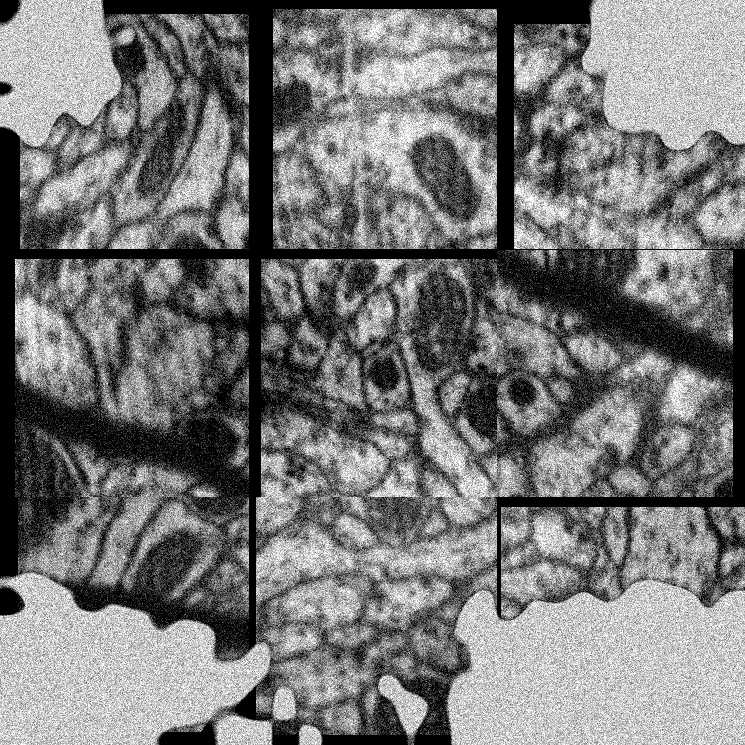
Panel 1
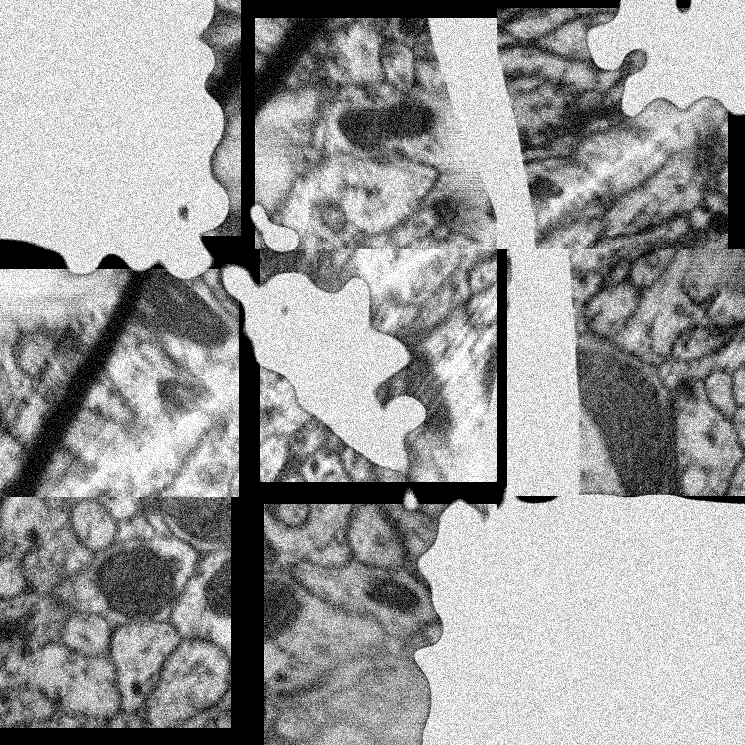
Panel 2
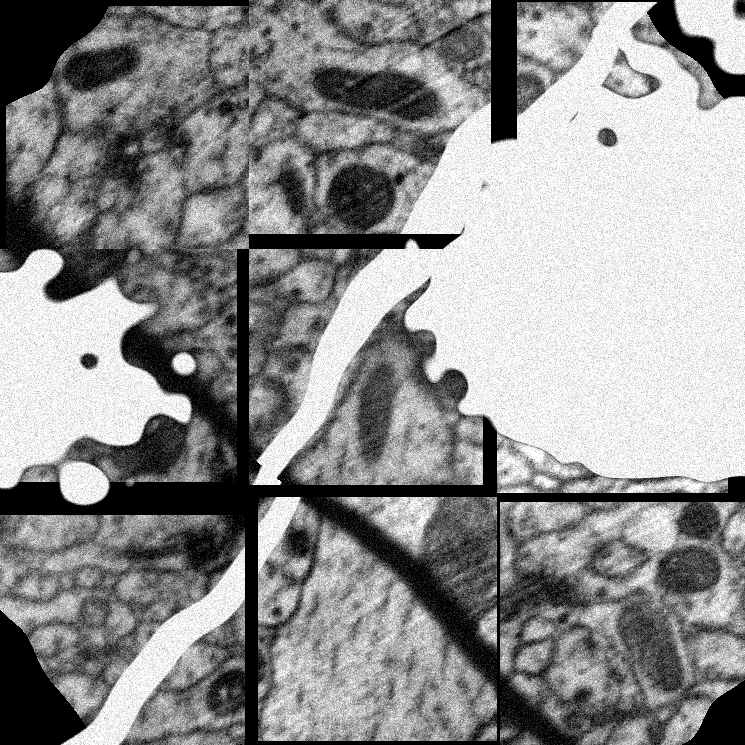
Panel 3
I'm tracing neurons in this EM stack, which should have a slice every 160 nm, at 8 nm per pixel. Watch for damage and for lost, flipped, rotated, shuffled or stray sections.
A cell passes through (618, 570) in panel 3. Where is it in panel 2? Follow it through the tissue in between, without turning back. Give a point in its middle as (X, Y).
(683, 245)

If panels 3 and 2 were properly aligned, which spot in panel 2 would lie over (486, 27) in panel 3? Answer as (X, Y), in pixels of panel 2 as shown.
(233, 36)

